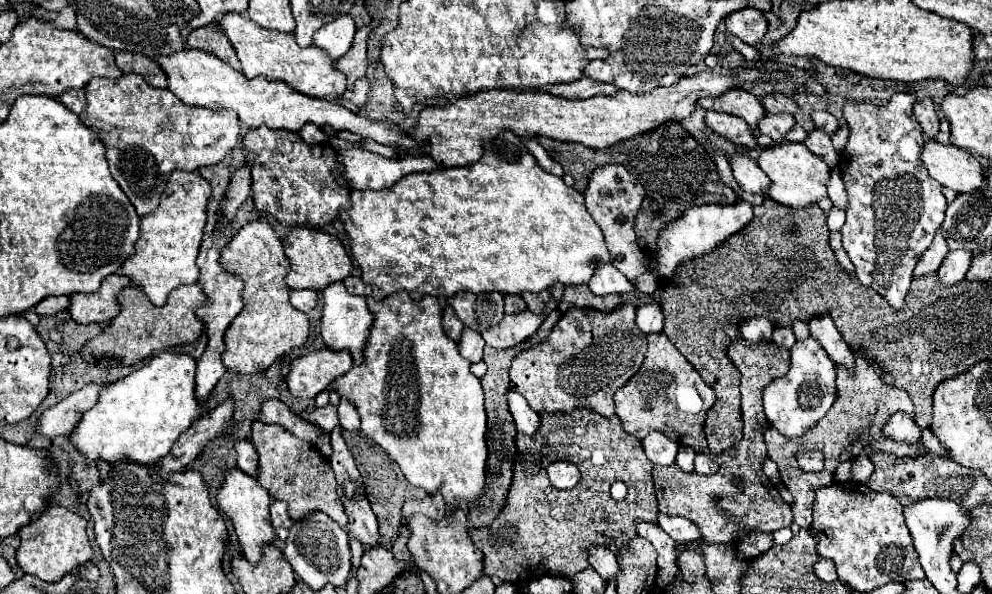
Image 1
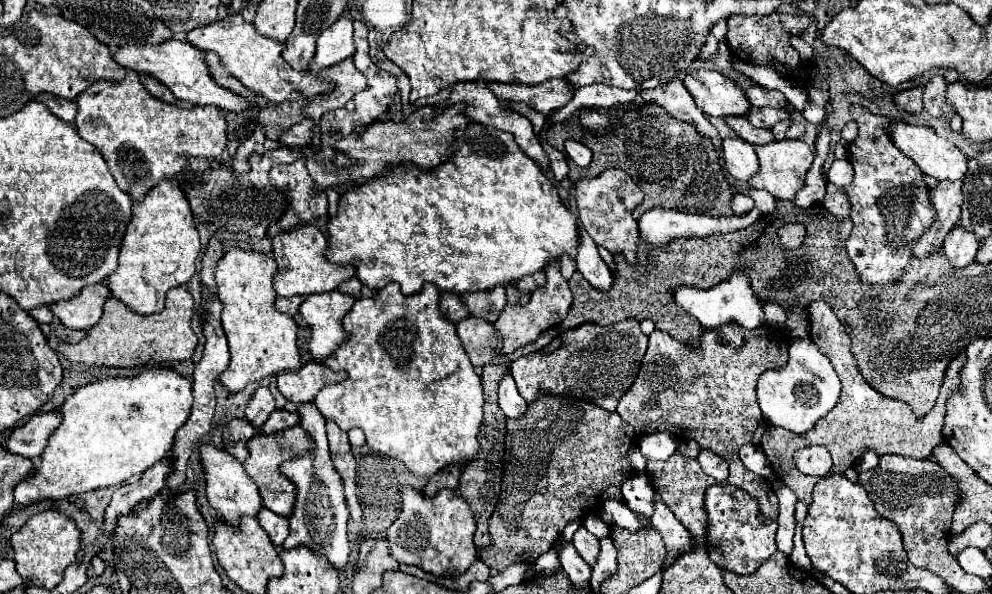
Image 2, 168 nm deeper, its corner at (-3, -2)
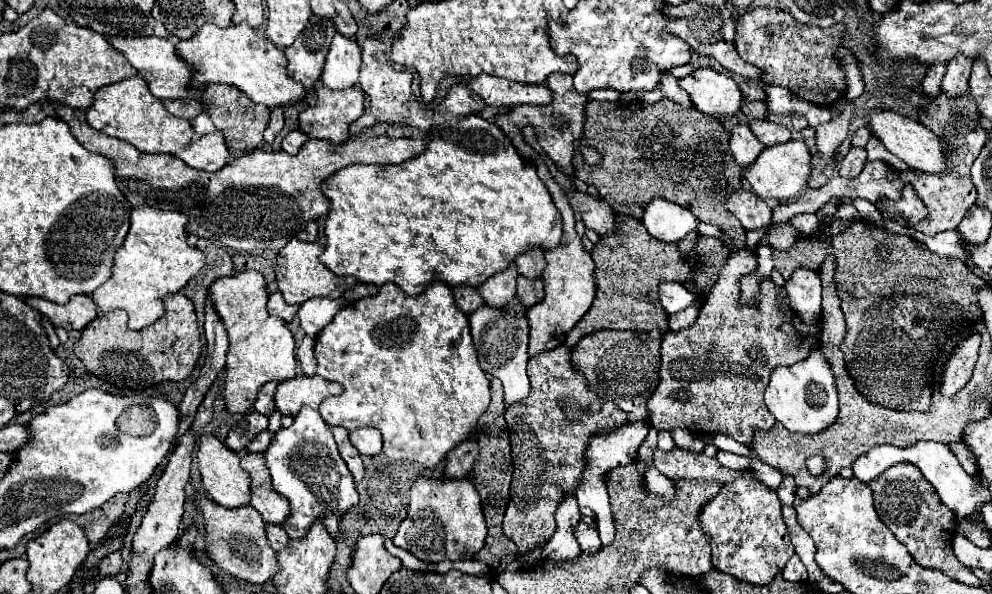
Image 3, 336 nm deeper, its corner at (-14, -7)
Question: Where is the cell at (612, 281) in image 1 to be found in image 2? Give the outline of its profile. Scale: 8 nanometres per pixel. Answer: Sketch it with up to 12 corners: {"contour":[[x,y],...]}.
{"contour":[[580,227],[578,271],[592,287],[608,291],[612,273],[596,243]]}

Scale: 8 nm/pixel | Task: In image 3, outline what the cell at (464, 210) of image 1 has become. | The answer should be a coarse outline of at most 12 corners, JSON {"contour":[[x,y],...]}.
{"contour":[[465,118],[347,166],[321,262],[419,296],[553,250],[561,214],[511,138]]}

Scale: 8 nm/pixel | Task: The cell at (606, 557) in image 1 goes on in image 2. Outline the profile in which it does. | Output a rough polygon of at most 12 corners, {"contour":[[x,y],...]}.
{"contour":[[580,527],[572,543],[588,565],[598,559],[598,537]]}

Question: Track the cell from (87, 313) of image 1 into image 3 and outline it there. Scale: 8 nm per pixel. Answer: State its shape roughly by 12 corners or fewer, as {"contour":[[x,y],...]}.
{"contour":[[87,294],[63,306],[43,298],[25,302],[55,326],[81,332],[97,318],[97,306]]}

